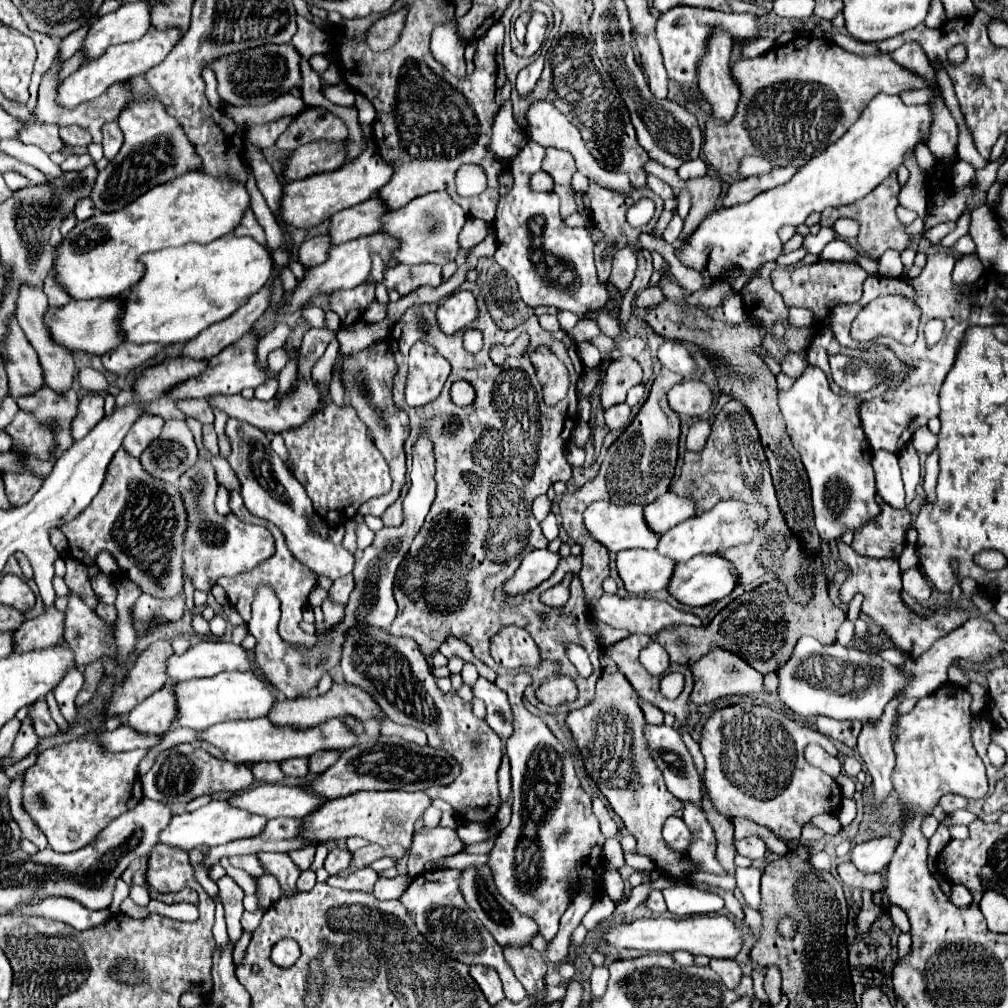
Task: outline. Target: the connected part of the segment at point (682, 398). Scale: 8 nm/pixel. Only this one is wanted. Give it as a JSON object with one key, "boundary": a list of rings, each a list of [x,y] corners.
{"boundary":[[[683,380],[669,390],[669,406],[677,414],[703,416],[713,404],[713,392],[701,380]]]}

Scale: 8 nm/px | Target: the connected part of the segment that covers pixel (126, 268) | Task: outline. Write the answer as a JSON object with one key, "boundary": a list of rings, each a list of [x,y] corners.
{"boundary":[[[185,172],[179,178],[173,178],[165,184],[159,184],[127,204],[125,208],[113,214],[95,214],[85,222],[77,222],[77,226],[67,234],[61,242],[59,258],[53,268],[57,272],[57,280],[75,300],[89,298],[113,298],[125,292],[141,280],[141,272],[145,266],[141,264],[141,256],[153,250],[163,250],[169,246],[183,246],[187,242],[207,244],[215,238],[221,238],[237,228],[243,220],[245,210],[251,208],[251,196],[243,182],[233,180],[231,176],[209,176],[205,172]]]}

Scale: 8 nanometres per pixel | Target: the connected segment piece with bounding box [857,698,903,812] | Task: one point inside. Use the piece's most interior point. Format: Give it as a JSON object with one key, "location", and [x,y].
{"location":[875,745]}

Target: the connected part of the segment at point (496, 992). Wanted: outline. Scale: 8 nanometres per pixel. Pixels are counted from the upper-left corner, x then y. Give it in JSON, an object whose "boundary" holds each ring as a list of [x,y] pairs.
{"boundary":[[[471,966],[471,976],[475,978],[475,982],[479,984],[479,988],[483,990],[483,994],[487,996],[489,1004],[497,1004],[501,1002],[503,990],[501,990],[501,980],[497,976],[497,972],[493,972],[493,968],[485,968],[485,966]]]}

